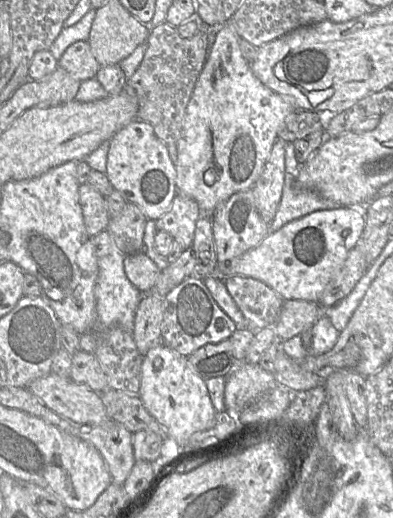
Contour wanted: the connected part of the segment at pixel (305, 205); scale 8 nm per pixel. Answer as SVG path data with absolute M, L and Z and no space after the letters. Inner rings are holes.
M287 175L281 202L270 223L270 232L278 231L290 221L314 211L336 209L341 206L313 190L298 187L294 177Z

